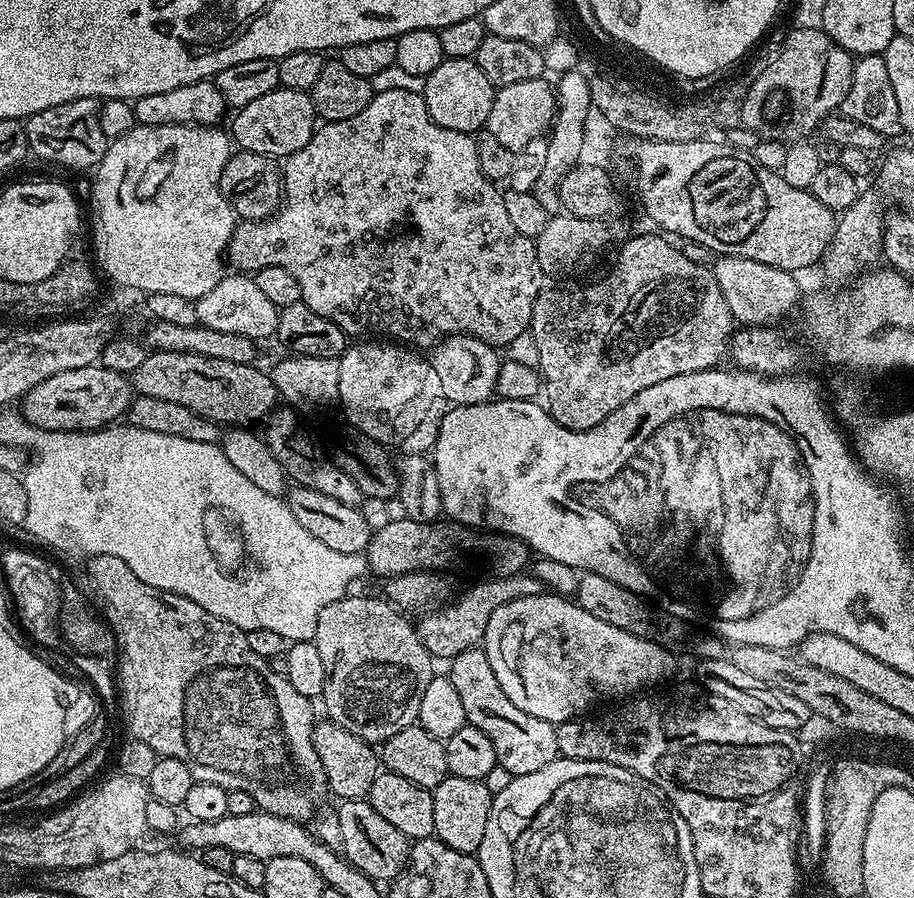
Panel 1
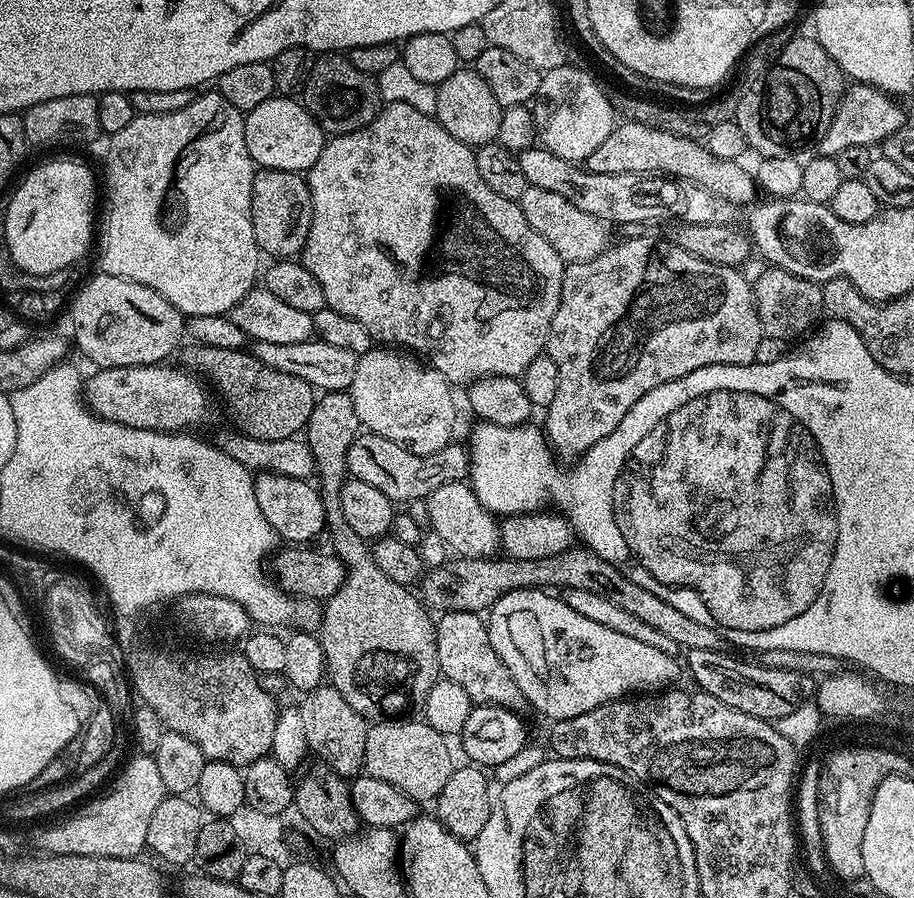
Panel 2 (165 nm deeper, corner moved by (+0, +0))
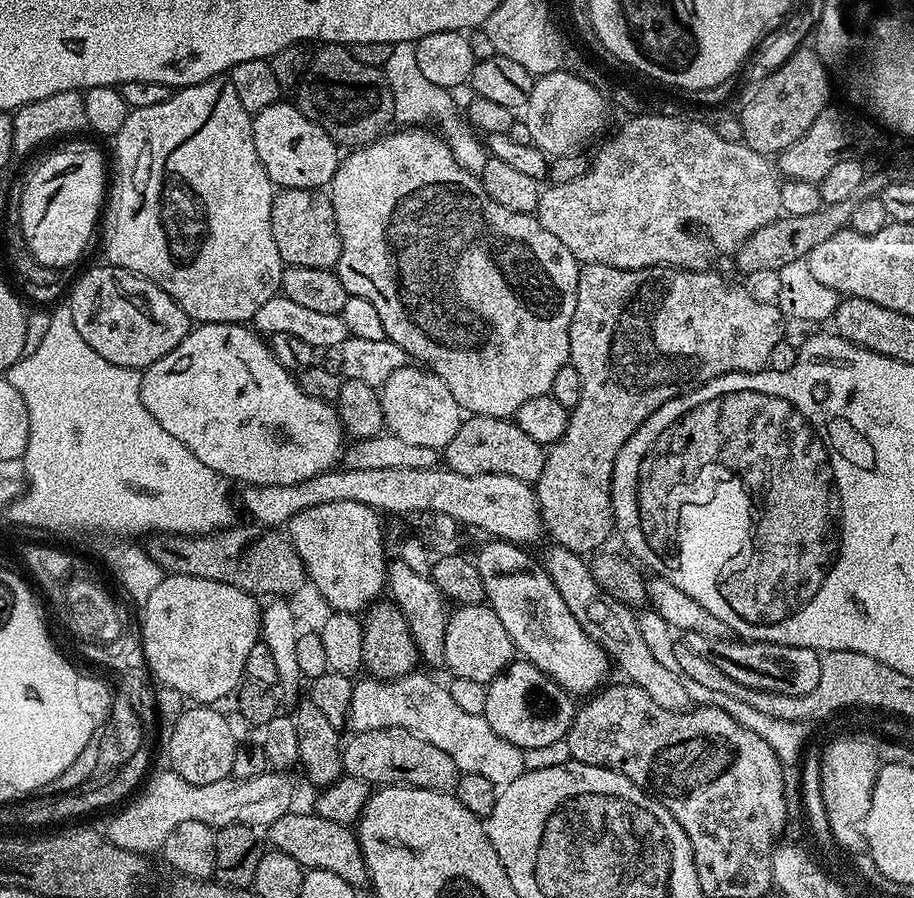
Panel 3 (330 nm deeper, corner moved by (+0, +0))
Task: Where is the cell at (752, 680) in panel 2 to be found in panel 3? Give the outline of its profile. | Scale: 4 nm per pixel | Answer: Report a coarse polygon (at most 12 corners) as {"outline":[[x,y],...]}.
{"outline":[[687,633],[690,650],[747,688],[818,686],[814,648]]}

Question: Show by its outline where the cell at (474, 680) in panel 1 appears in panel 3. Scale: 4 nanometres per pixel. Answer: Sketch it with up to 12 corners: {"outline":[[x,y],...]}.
{"outline":[[462,604],[443,667],[489,685],[517,655],[498,614]]}

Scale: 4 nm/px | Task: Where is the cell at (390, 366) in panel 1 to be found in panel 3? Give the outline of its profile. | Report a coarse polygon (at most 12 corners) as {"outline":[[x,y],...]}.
{"outline":[[400,368],[381,385],[385,427],[442,450],[462,409],[427,369]]}

